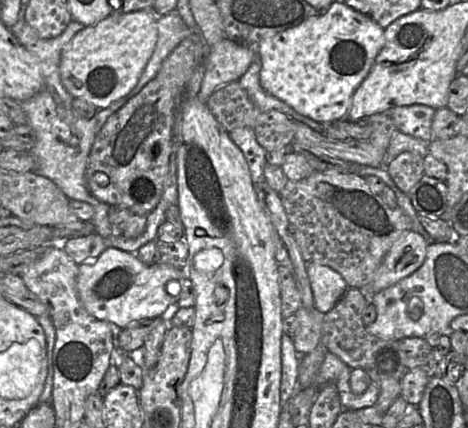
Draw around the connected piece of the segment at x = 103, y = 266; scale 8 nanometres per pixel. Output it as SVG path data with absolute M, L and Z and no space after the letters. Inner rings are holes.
M107 246L97 258L79 265L77 289L91 315L124 328L135 321L162 317L169 305L176 305L181 285L178 284L178 289L167 285L183 277L186 277L184 270L162 263L145 265L135 253Z

